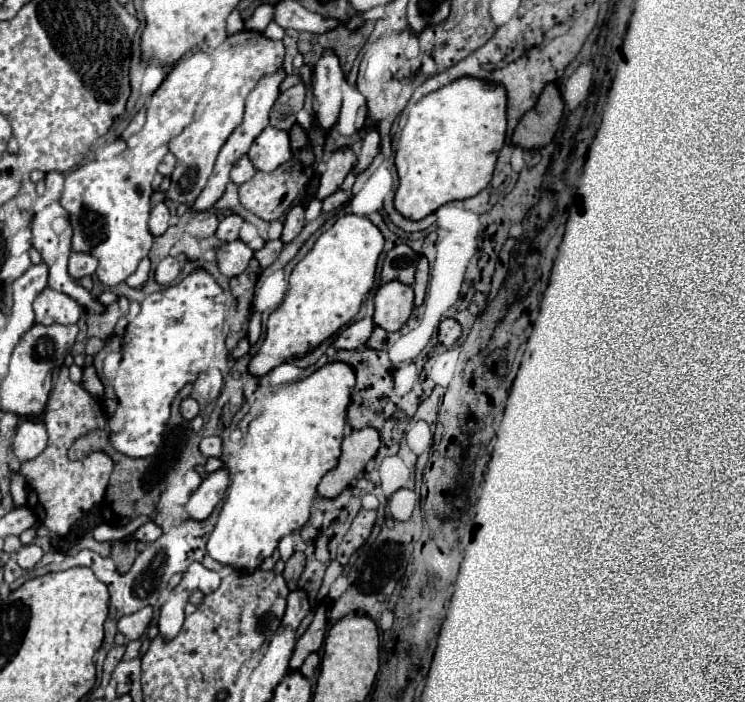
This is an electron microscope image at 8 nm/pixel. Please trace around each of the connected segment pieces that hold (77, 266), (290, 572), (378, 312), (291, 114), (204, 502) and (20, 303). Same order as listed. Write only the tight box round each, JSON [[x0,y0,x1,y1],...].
[[69,253,97,281],[283,551,305,591],[373,281,413,331],[269,83,305,131],[185,467,229,521],[5,263,47,333]]

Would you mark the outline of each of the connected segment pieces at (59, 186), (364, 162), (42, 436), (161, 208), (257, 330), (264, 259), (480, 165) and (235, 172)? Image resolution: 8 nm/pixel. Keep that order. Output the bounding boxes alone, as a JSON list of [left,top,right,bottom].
[[41,171,63,205],[355,129,381,175],[13,419,47,461],[149,203,169,237],[249,309,261,343],[255,241,283,269],[395,77,505,221],[231,155,257,185]]

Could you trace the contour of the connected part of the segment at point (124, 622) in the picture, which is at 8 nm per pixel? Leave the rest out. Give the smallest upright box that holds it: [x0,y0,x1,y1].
[119,605,153,639]

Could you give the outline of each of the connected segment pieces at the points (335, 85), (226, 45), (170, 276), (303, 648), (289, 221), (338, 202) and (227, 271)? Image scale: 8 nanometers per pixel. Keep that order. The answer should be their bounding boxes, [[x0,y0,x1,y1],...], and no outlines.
[[313,51,345,131],[167,31,283,203],[155,257,181,285],[289,607,327,671],[281,205,305,243],[323,189,349,211],[217,241,253,277]]

